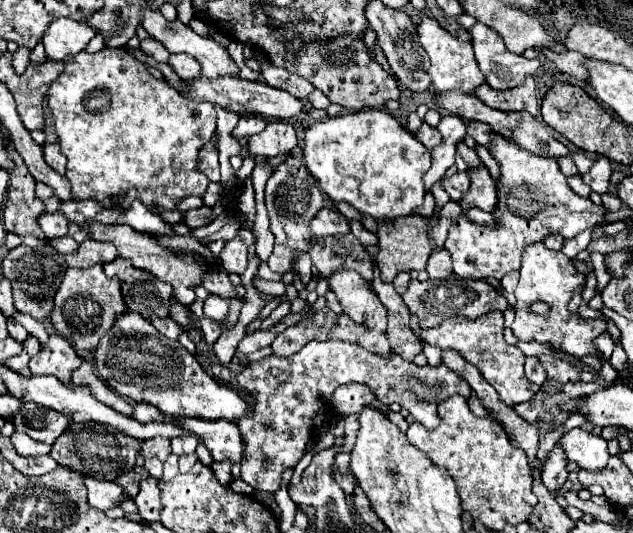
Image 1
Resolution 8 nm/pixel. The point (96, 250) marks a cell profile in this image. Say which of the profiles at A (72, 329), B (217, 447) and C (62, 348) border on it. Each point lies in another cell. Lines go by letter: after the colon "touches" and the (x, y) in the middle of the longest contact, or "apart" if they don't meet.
A: touches (86, 267)
B: apart
C: apart

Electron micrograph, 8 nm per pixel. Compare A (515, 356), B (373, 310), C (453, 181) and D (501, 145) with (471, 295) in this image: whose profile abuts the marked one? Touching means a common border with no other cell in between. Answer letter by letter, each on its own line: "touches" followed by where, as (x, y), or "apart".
A: touches (460, 315)
B: apart
C: apart
D: touches (467, 278)

